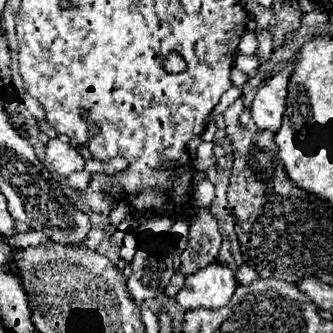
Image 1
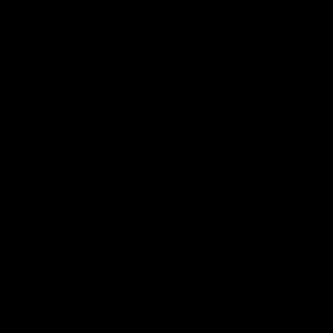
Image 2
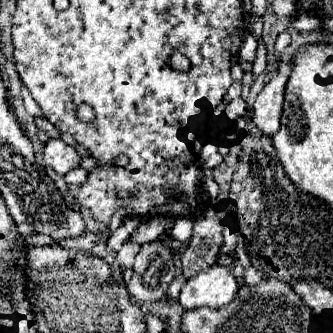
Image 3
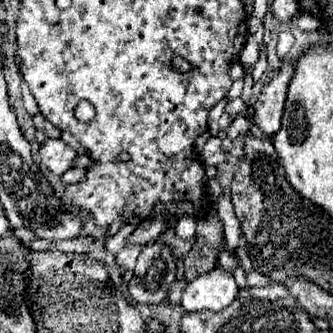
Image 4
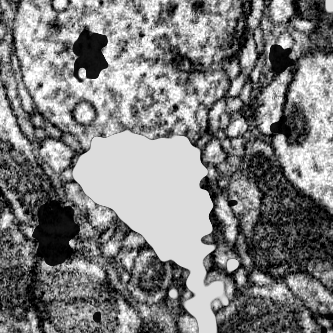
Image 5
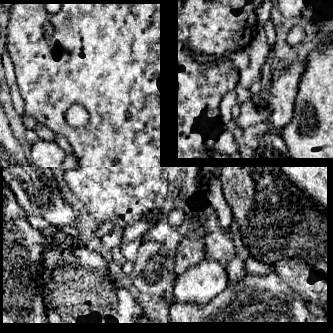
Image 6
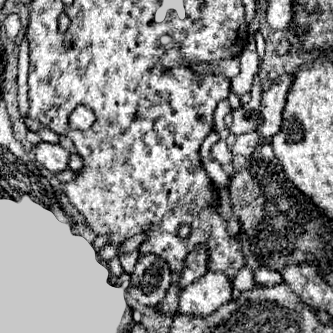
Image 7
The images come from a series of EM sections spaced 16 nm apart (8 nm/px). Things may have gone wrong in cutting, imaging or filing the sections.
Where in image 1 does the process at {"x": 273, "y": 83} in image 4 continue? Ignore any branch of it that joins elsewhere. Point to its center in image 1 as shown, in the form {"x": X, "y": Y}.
{"x": 268, "y": 105}

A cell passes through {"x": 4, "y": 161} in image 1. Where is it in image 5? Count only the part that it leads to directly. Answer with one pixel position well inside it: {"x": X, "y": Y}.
{"x": 7, "y": 154}

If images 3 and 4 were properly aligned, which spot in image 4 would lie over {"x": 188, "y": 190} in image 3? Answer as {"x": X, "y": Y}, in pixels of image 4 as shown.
{"x": 191, "y": 188}

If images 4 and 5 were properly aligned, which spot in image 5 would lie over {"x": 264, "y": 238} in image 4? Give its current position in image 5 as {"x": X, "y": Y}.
{"x": 263, "y": 234}

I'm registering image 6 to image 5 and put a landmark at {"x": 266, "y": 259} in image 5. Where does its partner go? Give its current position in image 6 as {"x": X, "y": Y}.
{"x": 259, "y": 247}

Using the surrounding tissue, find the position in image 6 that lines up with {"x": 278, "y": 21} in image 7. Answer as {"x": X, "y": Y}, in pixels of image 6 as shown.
{"x": 289, "y": 9}

